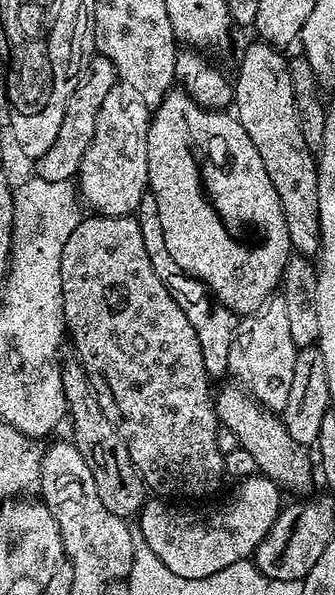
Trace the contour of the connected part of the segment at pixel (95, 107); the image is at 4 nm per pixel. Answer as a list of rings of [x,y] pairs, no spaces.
[[[93,55],[88,61],[88,68],[80,77],[78,86],[66,102],[62,126],[58,126],[58,138],[54,138],[50,150],[46,150],[46,154],[42,154],[34,162],[35,179],[46,182],[66,182],[79,173],[82,158],[94,138],[94,122],[98,122],[98,110],[102,110],[102,102],[106,99],[106,94],[110,94],[110,90],[117,82],[118,77],[112,63],[104,56]]]

